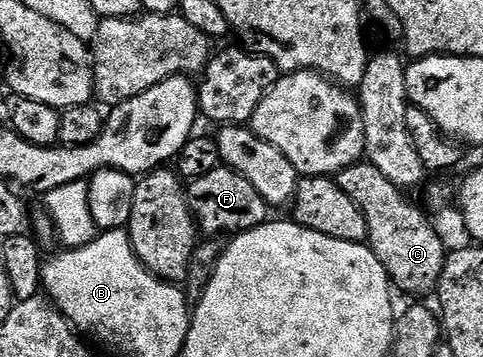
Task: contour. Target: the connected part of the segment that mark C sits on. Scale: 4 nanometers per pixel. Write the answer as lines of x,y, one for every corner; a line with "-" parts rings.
364,159
334,174
333,179
341,191
349,195
361,207
367,224
366,244
370,245
373,255
385,267
392,286
403,293
412,293
412,298
423,299
426,293
434,294
439,287
441,271
447,262
448,246
443,246
439,233
427,222
427,217
407,201
408,194
393,184
377,167

